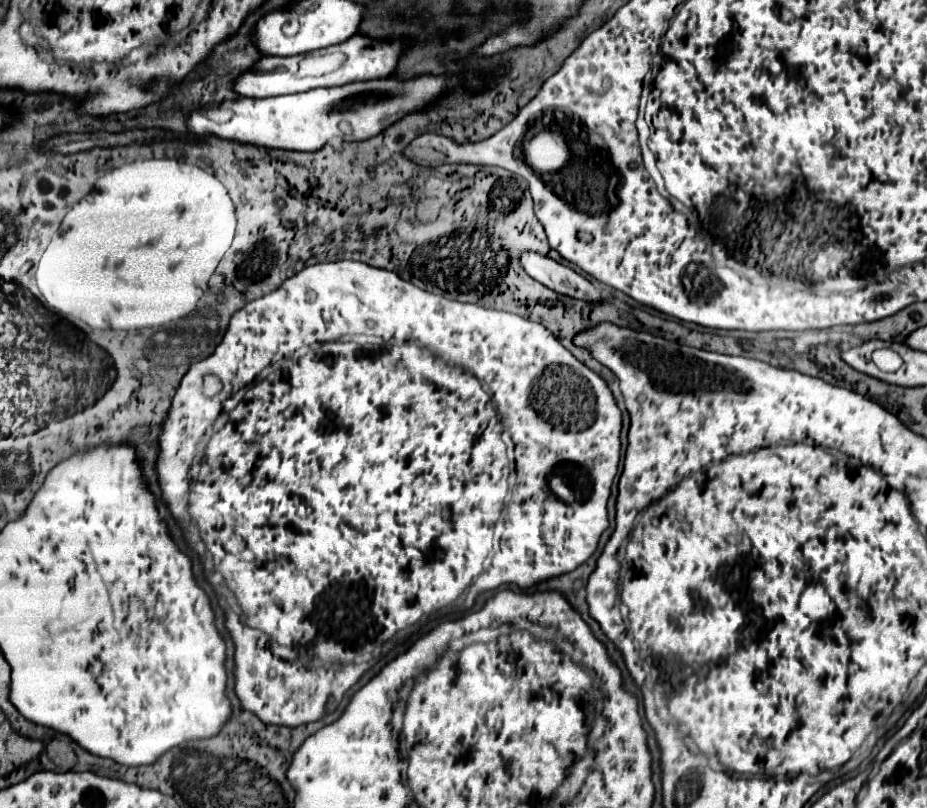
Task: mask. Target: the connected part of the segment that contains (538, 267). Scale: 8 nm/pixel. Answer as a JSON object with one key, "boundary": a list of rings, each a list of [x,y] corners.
{"boundary":[[[522,252],[518,260],[532,278],[536,278],[544,286],[560,294],[566,294],[570,298],[580,298],[586,302],[596,302],[602,298],[600,292],[586,278],[582,278],[572,268],[558,264],[548,256],[536,252]]]}

